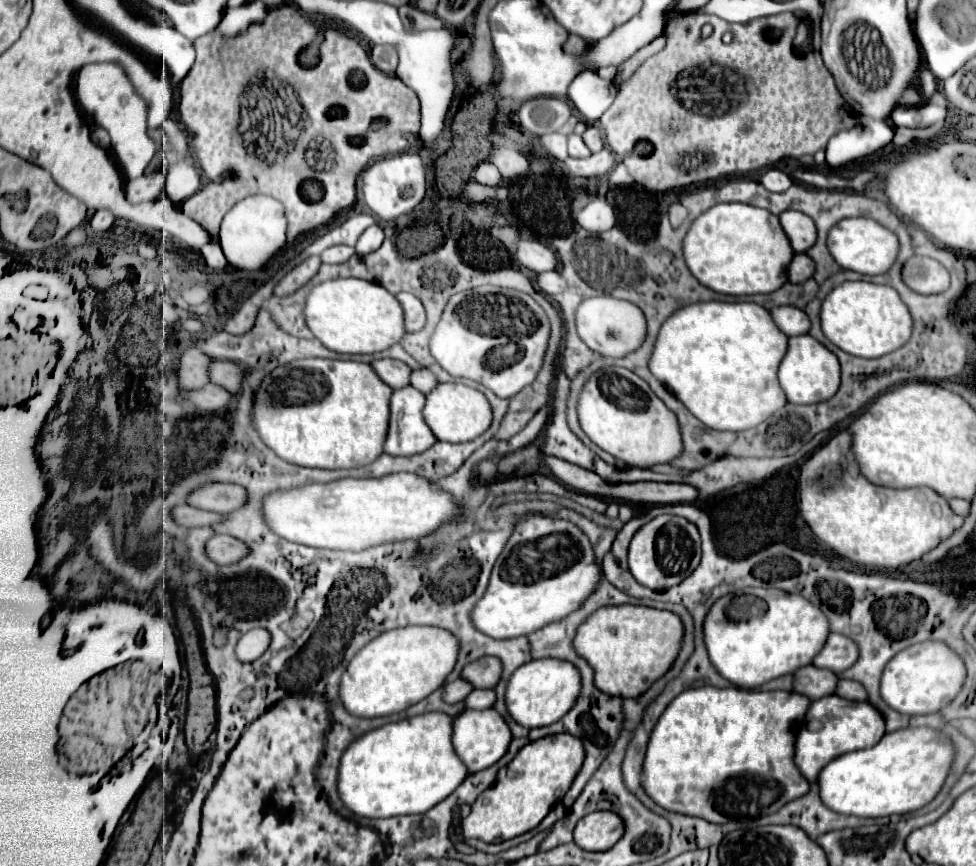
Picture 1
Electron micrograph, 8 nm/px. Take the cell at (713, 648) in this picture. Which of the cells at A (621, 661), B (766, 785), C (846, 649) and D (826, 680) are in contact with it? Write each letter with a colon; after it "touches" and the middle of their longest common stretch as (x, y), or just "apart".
A: apart
B: touches (744, 688)
C: touches (821, 647)
D: touches (800, 666)

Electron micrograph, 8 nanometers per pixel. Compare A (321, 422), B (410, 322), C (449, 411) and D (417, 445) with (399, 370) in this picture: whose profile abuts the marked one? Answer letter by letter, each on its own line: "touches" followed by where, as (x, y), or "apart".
A: touches (380, 378)
B: apart
C: apart
D: touches (401, 387)

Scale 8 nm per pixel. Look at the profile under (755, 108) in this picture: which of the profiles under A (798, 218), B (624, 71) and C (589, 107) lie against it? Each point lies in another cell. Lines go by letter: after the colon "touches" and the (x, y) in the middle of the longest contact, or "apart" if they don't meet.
A: apart
B: touches (644, 60)
C: touches (608, 106)

